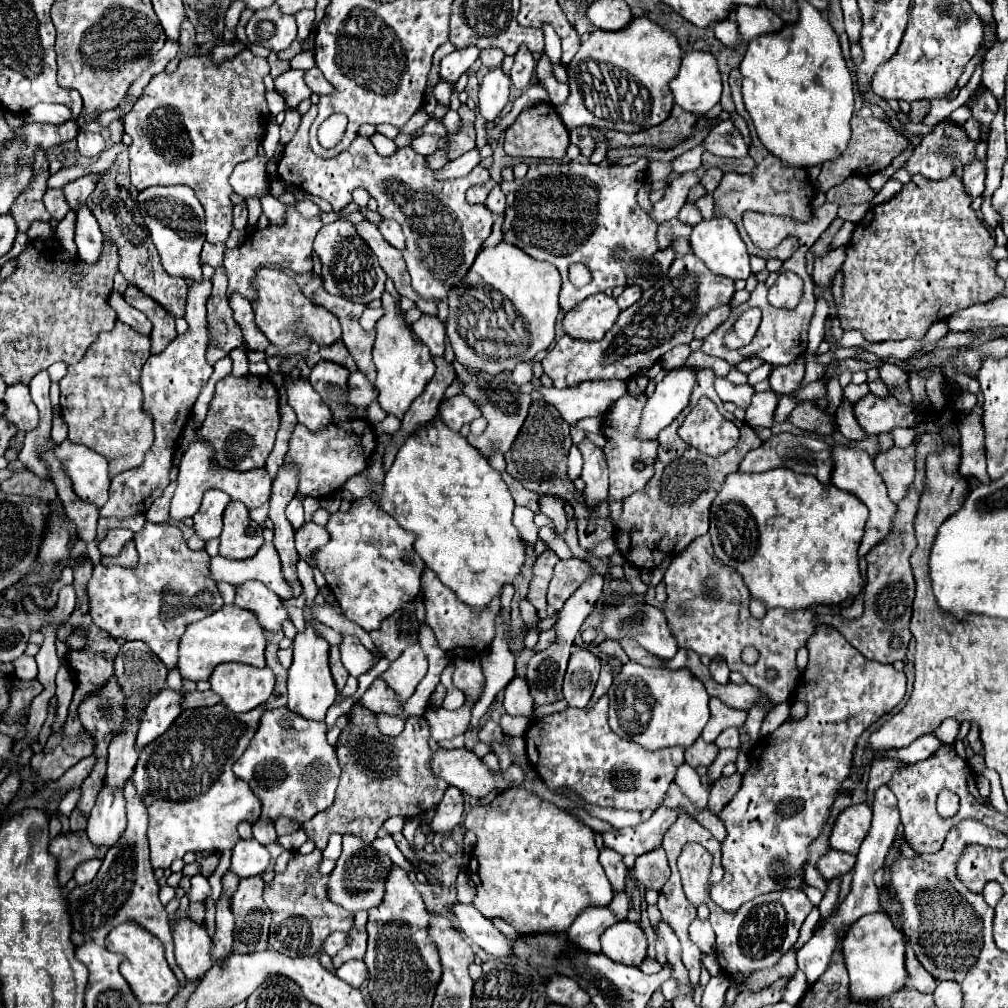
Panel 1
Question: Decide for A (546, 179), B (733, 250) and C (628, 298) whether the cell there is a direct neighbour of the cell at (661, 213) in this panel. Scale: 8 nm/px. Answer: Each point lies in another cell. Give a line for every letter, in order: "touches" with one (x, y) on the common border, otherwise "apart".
A: touches (653, 218)
B: apart
C: apart

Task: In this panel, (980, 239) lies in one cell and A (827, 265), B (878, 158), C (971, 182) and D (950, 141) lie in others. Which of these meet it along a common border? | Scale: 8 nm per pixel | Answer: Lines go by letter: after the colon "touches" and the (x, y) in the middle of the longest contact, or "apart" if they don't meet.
A: touches (845, 257)
B: apart
C: touches (964, 188)
D: touches (934, 179)

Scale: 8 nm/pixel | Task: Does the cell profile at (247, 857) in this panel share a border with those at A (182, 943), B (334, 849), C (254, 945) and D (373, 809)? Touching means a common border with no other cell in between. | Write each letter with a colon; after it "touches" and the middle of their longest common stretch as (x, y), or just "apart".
A: apart
B: apart
C: touches (250, 876)
D: apart

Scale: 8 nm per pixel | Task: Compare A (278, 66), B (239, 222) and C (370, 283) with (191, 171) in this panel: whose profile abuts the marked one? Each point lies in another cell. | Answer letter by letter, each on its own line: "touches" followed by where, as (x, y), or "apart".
A: touches (269, 65)
B: touches (232, 216)
C: apart

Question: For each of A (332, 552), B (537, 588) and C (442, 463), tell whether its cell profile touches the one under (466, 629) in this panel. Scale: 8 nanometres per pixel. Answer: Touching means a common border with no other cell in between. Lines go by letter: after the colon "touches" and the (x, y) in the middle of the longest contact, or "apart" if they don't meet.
A: touches (420, 578)
B: apart
C: touches (456, 594)

